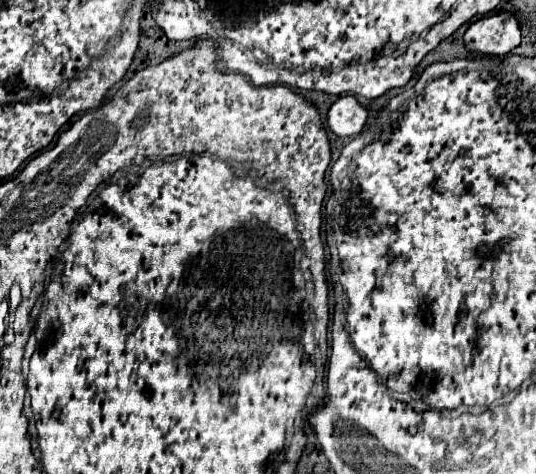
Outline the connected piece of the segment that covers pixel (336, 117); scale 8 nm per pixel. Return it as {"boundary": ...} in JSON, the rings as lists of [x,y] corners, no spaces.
{"boundary":[[[345,95],[331,105],[327,113],[327,125],[335,135],[351,137],[361,133],[361,129],[365,127],[367,115],[369,115],[367,109],[353,95]]]}

